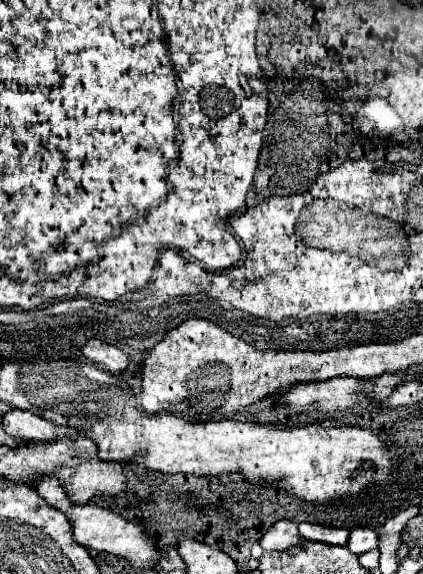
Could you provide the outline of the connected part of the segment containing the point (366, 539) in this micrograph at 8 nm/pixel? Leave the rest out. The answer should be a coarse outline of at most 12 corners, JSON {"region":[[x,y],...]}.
{"region":[[371,528],[351,530],[347,548],[353,554],[379,548]]}

